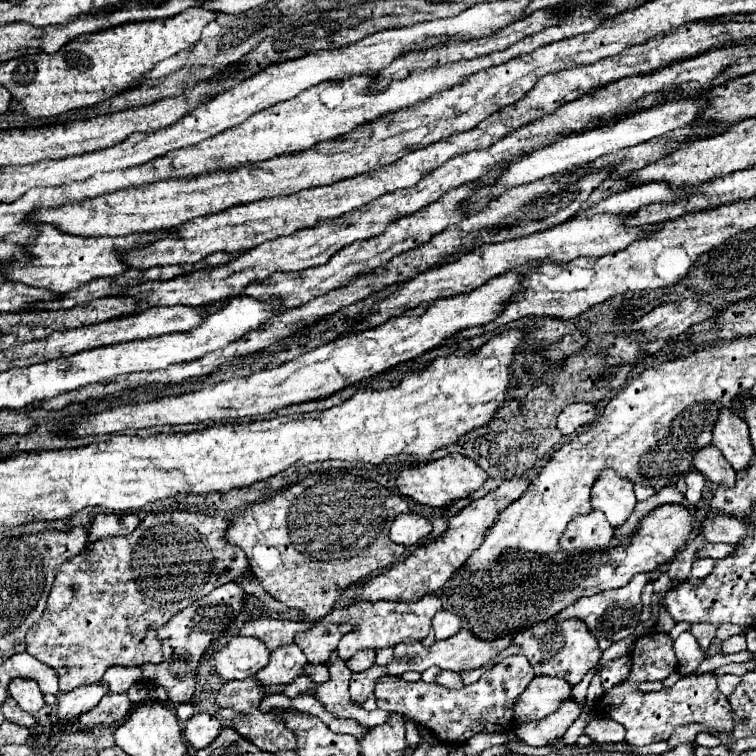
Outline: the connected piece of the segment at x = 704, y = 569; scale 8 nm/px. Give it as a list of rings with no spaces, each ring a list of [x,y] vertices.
[[[700,558],[696,560],[696,568],[692,568],[692,584],[696,584],[696,580],[702,580],[702,576],[708,576],[714,570],[716,560],[712,558]]]

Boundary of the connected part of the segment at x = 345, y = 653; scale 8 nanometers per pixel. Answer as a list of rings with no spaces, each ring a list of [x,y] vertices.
[[[428,594],[418,602],[400,602],[400,604],[392,604],[392,602],[376,602],[376,604],[368,604],[368,602],[358,602],[354,606],[348,608],[338,608],[332,614],[324,616],[318,622],[332,622],[332,624],[348,624],[352,622],[352,632],[344,634],[338,648],[334,650],[336,656],[340,656],[342,660],[352,658],[358,650],[362,648],[388,648],[388,646],[396,646],[398,642],[404,642],[408,638],[412,640],[422,640],[428,636],[432,618],[438,610],[443,609],[443,604],[438,596]]]

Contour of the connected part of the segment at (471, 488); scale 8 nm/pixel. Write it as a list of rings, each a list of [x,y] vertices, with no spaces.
[[[450,454],[440,460],[428,462],[424,466],[414,466],[414,468],[404,468],[398,472],[396,484],[400,494],[414,498],[420,504],[434,506],[434,508],[446,508],[454,500],[468,498],[472,492],[476,492],[484,482],[488,480],[488,474],[470,458],[462,454]]]

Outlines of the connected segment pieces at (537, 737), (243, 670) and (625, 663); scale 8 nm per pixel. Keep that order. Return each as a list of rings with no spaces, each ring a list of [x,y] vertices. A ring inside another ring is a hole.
[[[568,700],[560,712],[554,712],[552,716],[546,716],[544,720],[538,720],[536,724],[524,724],[516,728],[516,734],[526,740],[530,746],[544,746],[546,742],[552,742],[554,738],[564,736],[568,726],[580,716],[580,706],[574,700]]]
[[[234,636],[216,656],[216,672],[224,680],[244,680],[268,664],[270,652],[262,640]]]
[[[622,656],[622,658],[606,662],[600,668],[600,678],[602,678],[604,692],[608,692],[610,688],[622,684],[628,678],[628,674],[630,674],[630,658],[628,656]]]

